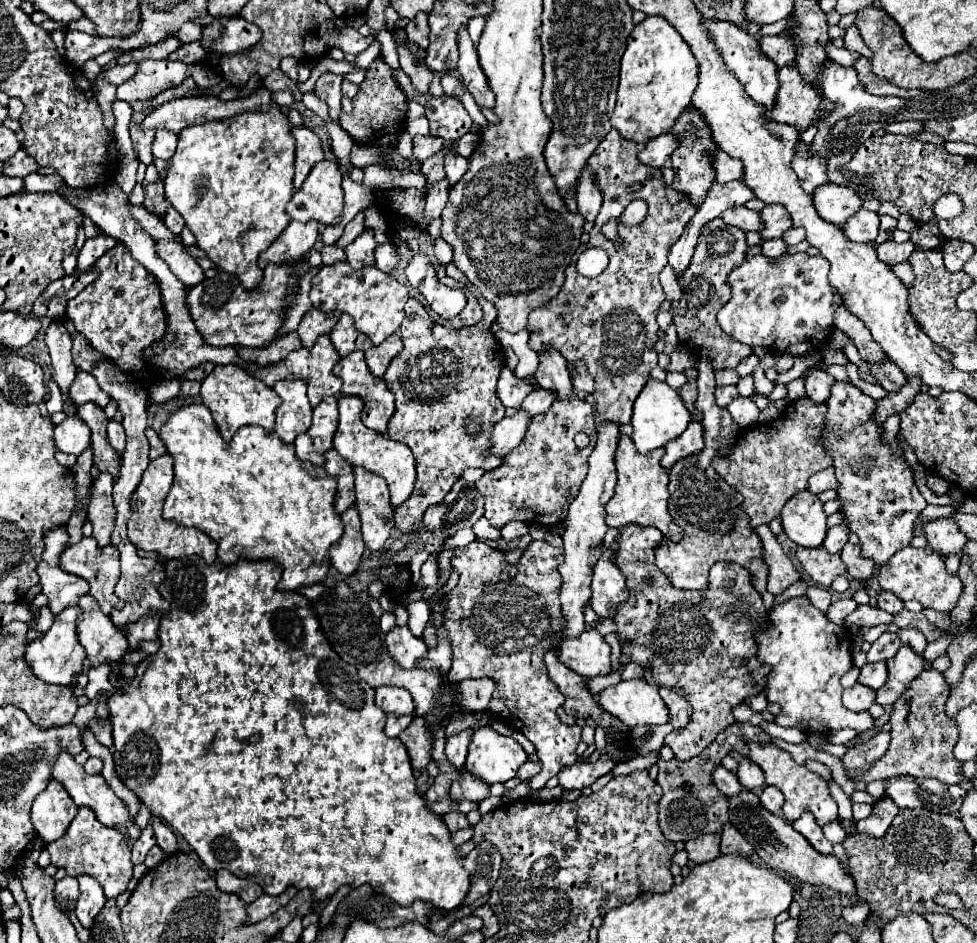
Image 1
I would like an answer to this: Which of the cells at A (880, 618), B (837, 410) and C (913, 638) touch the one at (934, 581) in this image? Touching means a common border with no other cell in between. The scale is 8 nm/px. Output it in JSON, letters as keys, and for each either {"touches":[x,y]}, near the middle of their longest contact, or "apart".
{"A":"apart","B":{"touches":[893,554]},"C":"apart"}

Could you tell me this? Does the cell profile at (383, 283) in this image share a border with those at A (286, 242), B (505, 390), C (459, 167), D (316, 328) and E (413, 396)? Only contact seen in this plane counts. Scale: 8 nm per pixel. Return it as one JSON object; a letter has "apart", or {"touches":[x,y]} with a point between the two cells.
{"A":"apart","B":"apart","C":"apart","D":{"touches":[326,312]},"E":{"touches":[404,313]}}

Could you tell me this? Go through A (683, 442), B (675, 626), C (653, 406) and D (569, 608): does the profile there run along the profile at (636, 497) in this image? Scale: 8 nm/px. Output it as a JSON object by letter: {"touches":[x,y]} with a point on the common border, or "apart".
{"A":{"touches":[661,459]},"B":{"touches":[645,526]},"C":{"touches":[639,451]},"D":{"touches":[615,485]}}

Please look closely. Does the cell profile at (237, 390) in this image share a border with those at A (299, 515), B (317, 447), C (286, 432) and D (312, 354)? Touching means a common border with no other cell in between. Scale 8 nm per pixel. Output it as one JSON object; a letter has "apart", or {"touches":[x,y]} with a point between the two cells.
{"A":{"touches":[217,425]},"B":"apart","C":{"touches":[277,407]},"D":{"touches":[257,378]}}

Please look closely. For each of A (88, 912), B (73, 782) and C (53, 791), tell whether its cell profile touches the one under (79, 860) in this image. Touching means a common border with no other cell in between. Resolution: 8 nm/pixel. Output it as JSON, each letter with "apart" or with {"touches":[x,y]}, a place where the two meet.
{"A":{"touches":[96,881]},"B":{"touches":[104,824]},"C":{"touches":[65,831]}}

